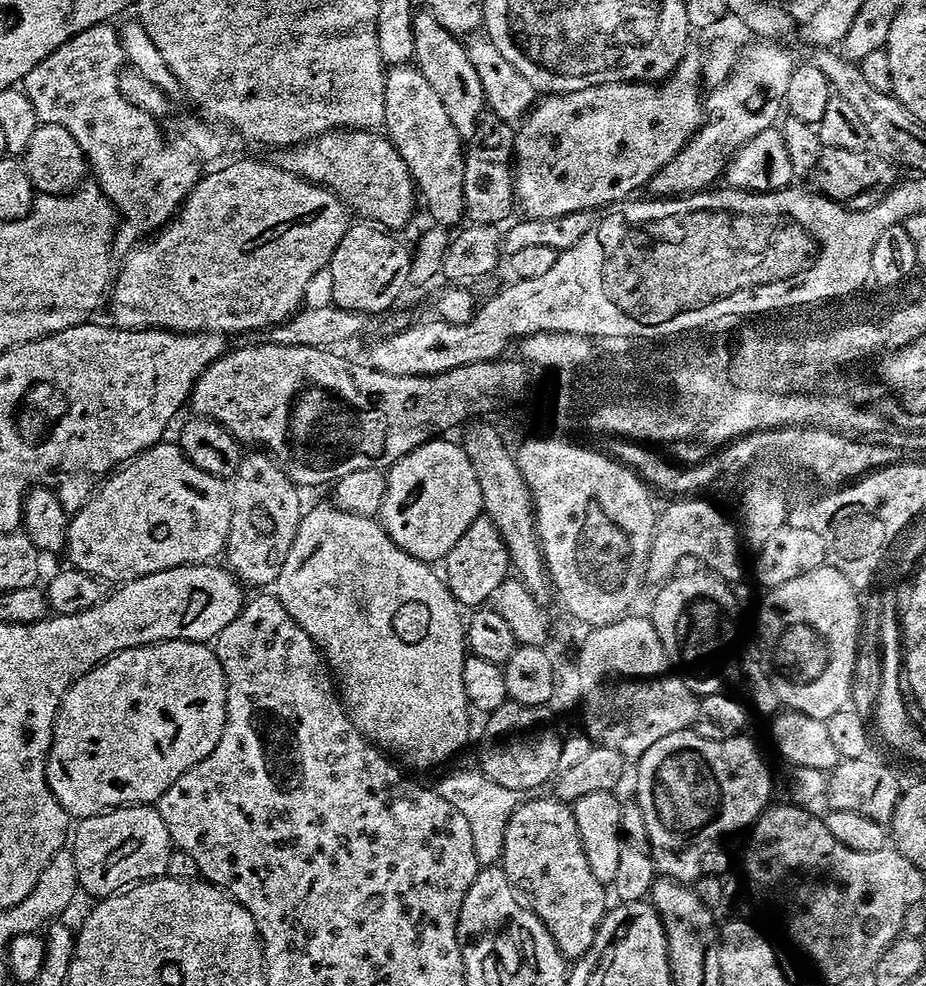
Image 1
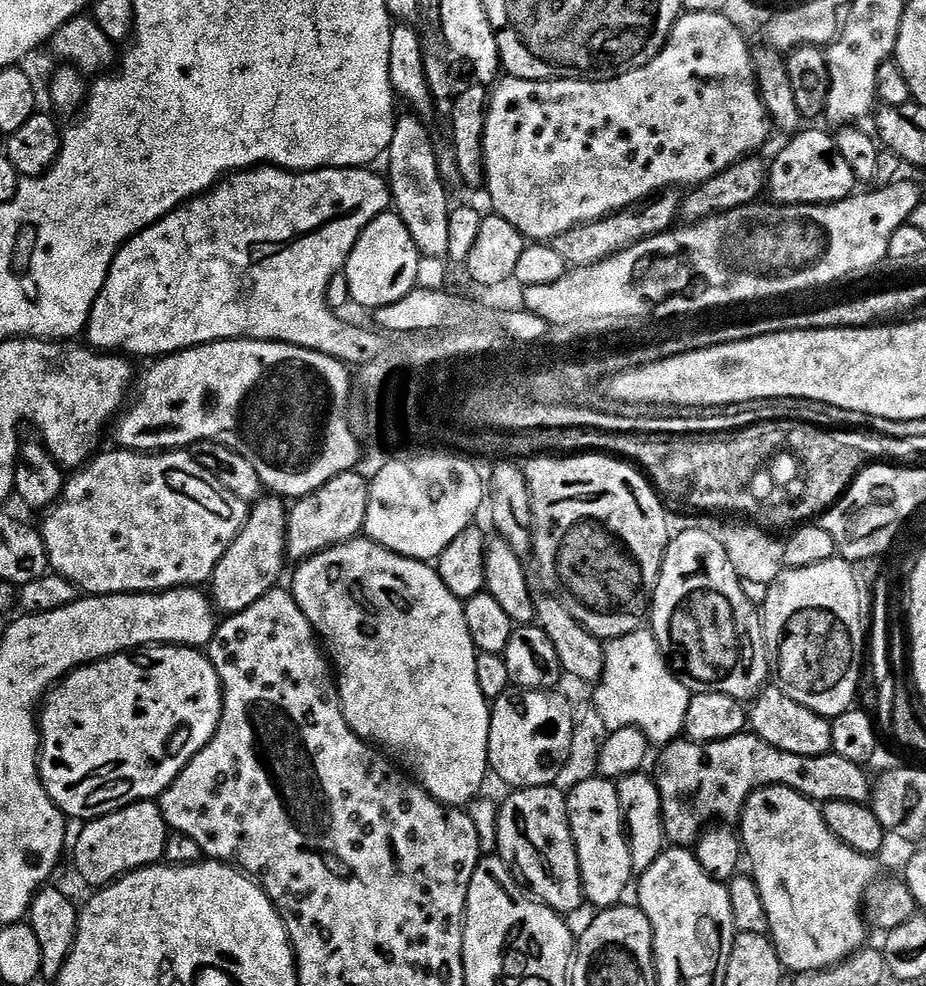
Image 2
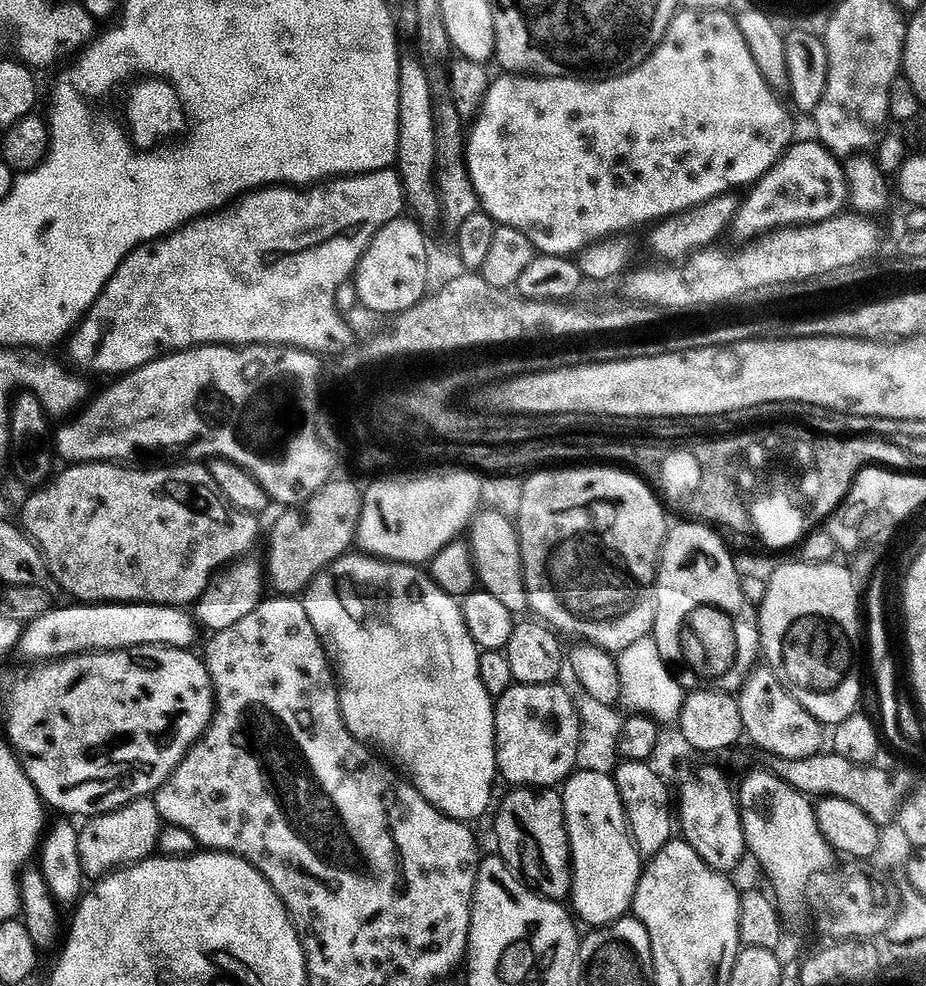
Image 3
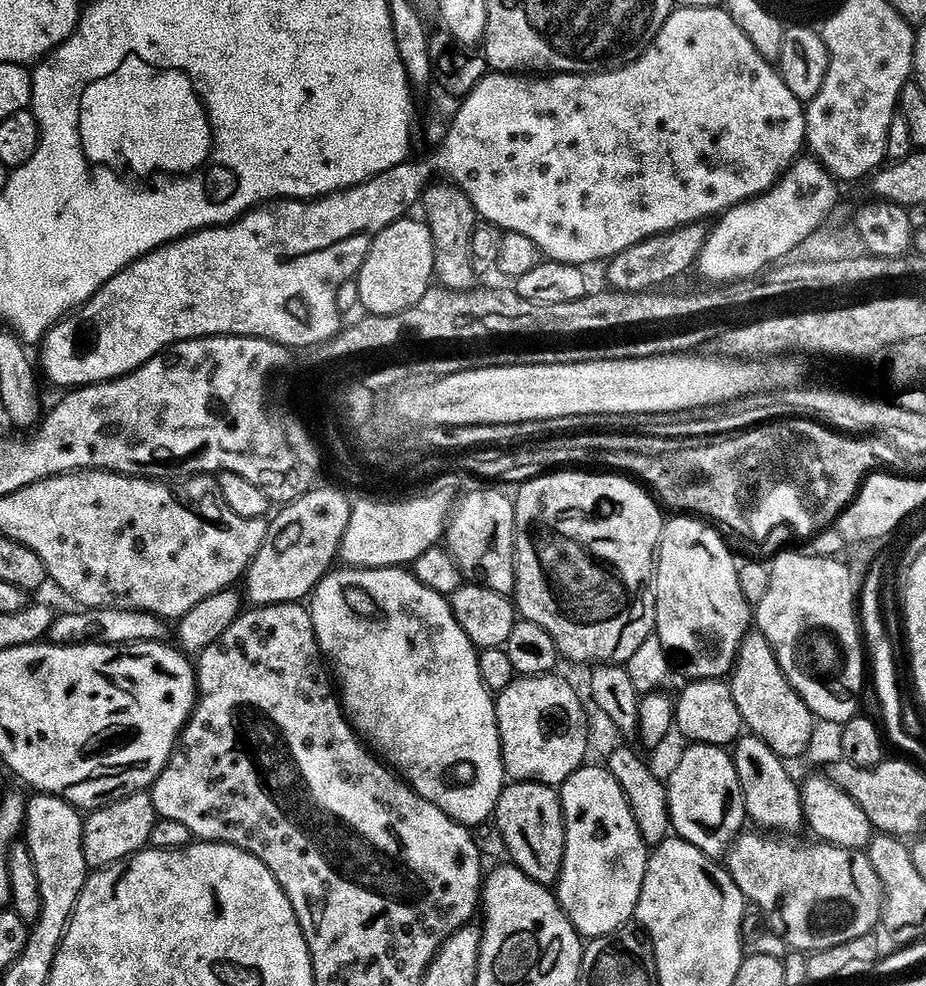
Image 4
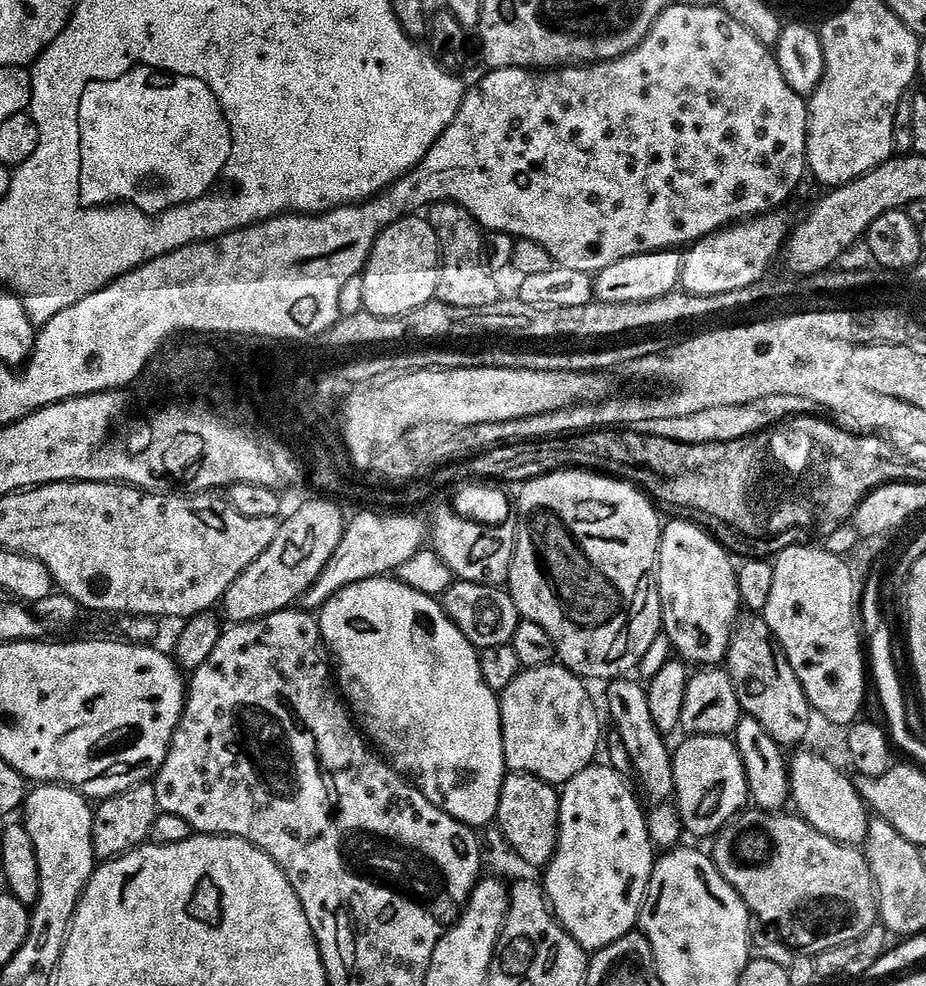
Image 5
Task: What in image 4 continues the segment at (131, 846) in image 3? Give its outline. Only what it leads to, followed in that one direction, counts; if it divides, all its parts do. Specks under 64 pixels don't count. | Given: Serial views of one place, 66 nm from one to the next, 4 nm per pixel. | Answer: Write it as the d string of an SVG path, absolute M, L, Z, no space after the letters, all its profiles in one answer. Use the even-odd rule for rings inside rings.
M136 792L105 808L96 809L84 821L84 853L89 869L109 868L145 851L150 845L150 830L154 830L157 819L154 802L148 792Z

